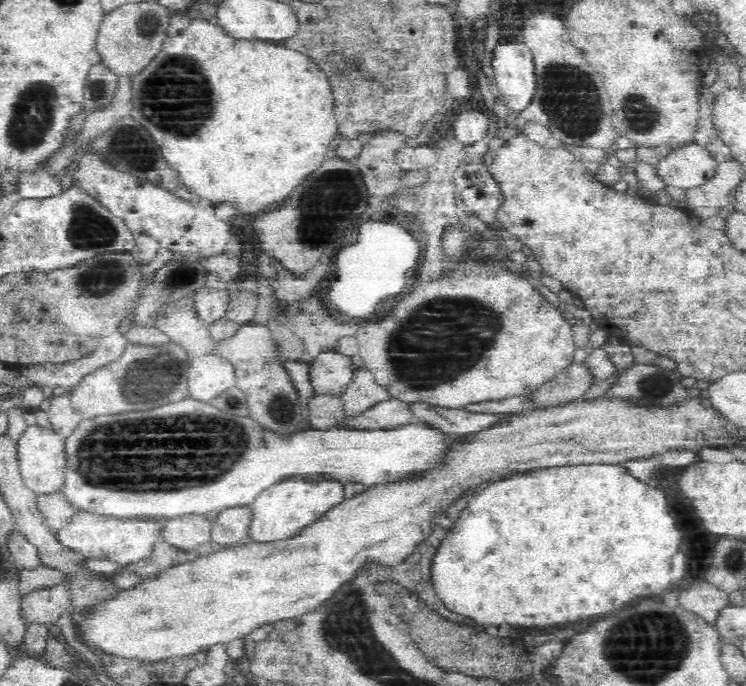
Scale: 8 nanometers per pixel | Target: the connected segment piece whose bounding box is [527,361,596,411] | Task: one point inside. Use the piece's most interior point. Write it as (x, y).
(567, 385)

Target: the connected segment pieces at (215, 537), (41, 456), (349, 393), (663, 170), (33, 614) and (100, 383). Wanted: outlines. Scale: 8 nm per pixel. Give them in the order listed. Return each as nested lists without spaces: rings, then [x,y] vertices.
[[[248,506],[229,508],[213,515],[211,541],[218,546],[235,547],[250,535],[252,511]]]
[[[30,426],[18,440],[17,455],[24,485],[30,493],[36,497],[55,497],[64,494],[67,488],[68,463],[63,437],[52,432],[50,428]]]
[[[356,368],[352,372],[350,384],[341,392],[345,415],[356,416],[373,408],[376,404],[391,400],[391,394],[378,386],[372,374],[364,368]]]
[[[693,143],[672,151],[656,166],[656,172],[668,188],[693,189],[714,178],[719,163],[713,155],[713,149]]]
[[[60,584],[25,594],[21,600],[21,617],[26,625],[55,624],[70,608],[67,588]]]
[[[170,340],[164,345],[128,343],[117,360],[82,376],[74,384],[69,398],[70,409],[82,421],[96,421],[101,417],[116,417],[130,412],[148,412],[148,410],[161,408],[162,404],[183,402],[189,397],[186,373],[189,365],[190,358],[186,352],[177,343]]]

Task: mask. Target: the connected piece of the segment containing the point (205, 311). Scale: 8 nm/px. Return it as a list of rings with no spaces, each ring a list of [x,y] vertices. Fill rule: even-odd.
[[[206,286],[194,294],[194,306],[198,316],[208,324],[224,318],[228,308],[229,293],[227,289]]]

